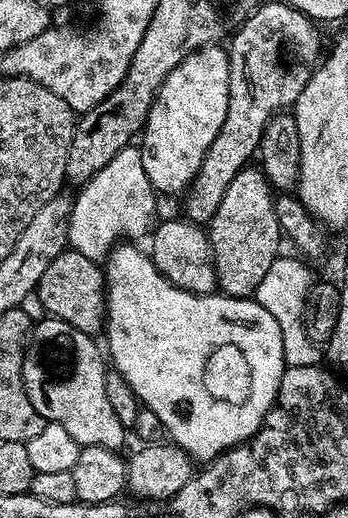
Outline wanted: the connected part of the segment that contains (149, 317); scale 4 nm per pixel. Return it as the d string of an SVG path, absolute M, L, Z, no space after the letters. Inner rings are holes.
M138 245L122 246L115 246L104 260L104 286L106 289L106 325L104 328L106 343L104 342L104 347L108 352L109 362L112 364L113 370L121 373L124 381L128 381L128 385L136 393L139 404L159 418L165 434L170 434L167 436L174 444L184 448L191 459L205 465L217 455L221 455L223 451L228 451L231 447L239 447L241 443L251 439L260 429L266 414L270 412L270 407L274 404L274 398L277 397L280 389L282 374L287 369L284 361L284 341L280 337L280 325L276 325L276 317L272 317L272 313L268 313L268 309L264 309L264 305L260 305L257 299L253 297L237 299L221 293L213 295L188 293L169 283L160 273L160 269L156 269L156 265L143 248L141 251Z

